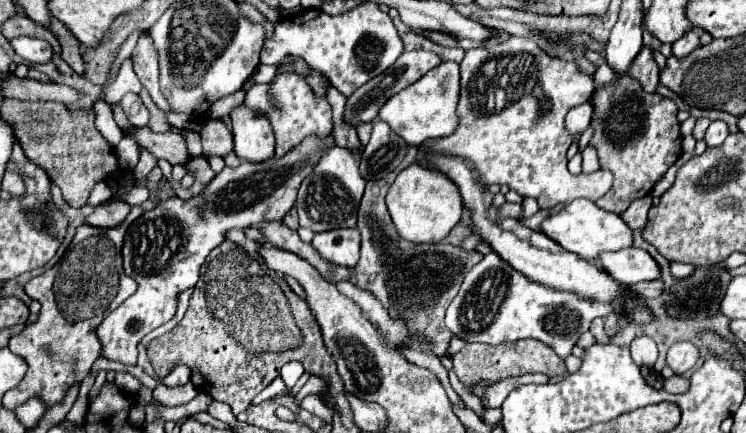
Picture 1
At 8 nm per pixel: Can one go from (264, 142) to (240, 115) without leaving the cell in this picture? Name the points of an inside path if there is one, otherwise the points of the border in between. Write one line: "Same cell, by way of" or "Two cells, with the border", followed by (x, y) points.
Same cell, by way of (251, 129)

